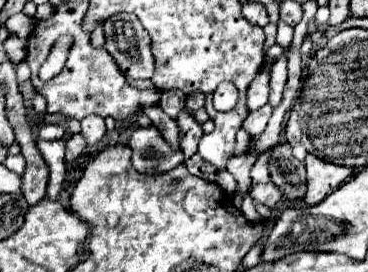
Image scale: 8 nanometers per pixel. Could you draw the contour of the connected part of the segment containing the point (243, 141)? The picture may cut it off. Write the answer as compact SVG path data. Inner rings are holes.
M238 132L238 140L236 140L236 150L234 150L234 154L236 154L236 156L246 154L248 148L250 148L250 144L252 144L252 136L250 136L248 132Z

